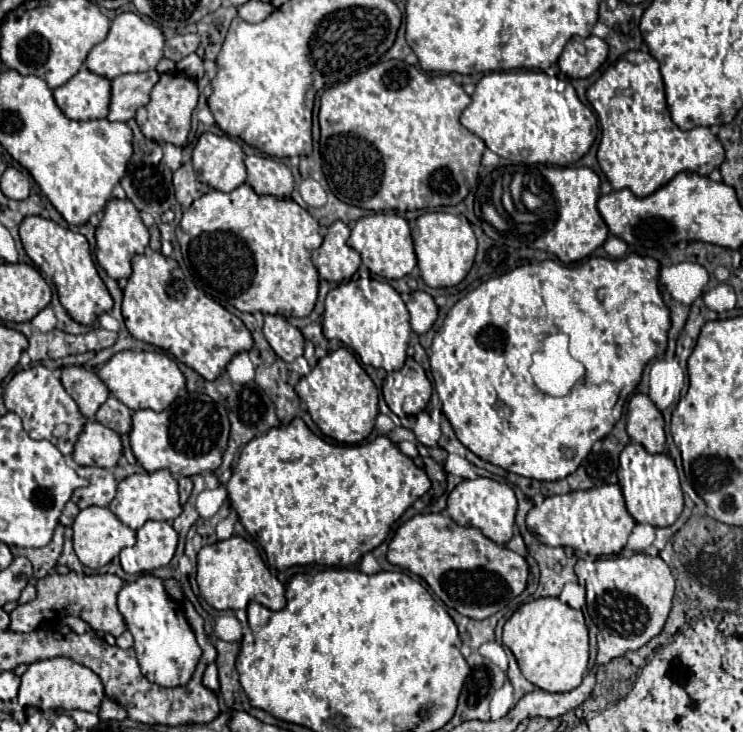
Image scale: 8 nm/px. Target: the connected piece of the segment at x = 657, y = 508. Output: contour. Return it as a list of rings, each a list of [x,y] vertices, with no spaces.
[[[630,442],[620,454],[618,480],[626,500],[626,508],[636,522],[650,526],[670,526],[684,508],[684,494],[674,460],[668,454],[648,454],[642,444]]]

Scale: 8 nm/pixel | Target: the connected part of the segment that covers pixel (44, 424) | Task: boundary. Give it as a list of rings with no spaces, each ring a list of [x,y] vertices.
[[[32,366],[28,370],[20,370],[12,376],[12,380],[4,388],[4,404],[10,412],[18,414],[24,422],[24,430],[30,438],[52,442],[64,456],[72,456],[74,444],[82,432],[84,416],[72,396],[64,390],[60,378],[54,376],[46,366]]]

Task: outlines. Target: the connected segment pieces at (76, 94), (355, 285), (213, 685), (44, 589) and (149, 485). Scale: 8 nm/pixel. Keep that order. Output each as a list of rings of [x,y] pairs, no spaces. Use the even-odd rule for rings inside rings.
[[[86,66],[80,68],[64,86],[54,90],[60,110],[72,120],[106,118],[110,110],[112,84],[108,78],[90,72]]]
[[[374,278],[350,280],[328,292],[326,310],[322,316],[322,332],[328,340],[336,338],[352,348],[366,366],[384,368],[386,372],[402,368],[412,334],[408,310],[400,294],[388,282]]]
[[[210,664],[206,668],[206,672],[204,672],[204,684],[206,684],[206,688],[218,692],[218,672],[216,672],[216,666],[214,664]]]
[[[68,572],[64,576],[50,574],[36,582],[38,596],[32,602],[20,604],[16,606],[16,610],[10,612],[10,630],[18,633],[31,632],[44,622],[44,618],[54,620],[54,618],[72,616],[72,612],[76,614],[76,606],[78,606],[78,616],[84,622],[88,622],[92,630],[102,630],[118,638],[126,630],[124,618],[116,608],[116,596],[122,586],[124,582],[114,574],[96,574],[96,576],[78,576],[76,572]]]
[[[158,470],[152,474],[148,474],[148,472],[146,474],[132,474],[118,484],[118,492],[108,508],[132,530],[142,528],[146,520],[172,522],[174,518],[178,518],[182,514],[182,506],[178,500],[178,482],[170,474],[170,470]]]

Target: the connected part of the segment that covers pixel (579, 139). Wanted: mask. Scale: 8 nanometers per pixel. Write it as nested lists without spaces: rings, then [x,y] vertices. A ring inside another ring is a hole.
[[[532,70],[482,76],[472,94],[472,104],[462,112],[460,122],[502,158],[552,166],[578,162],[599,132],[596,114],[580,102],[570,80]]]

